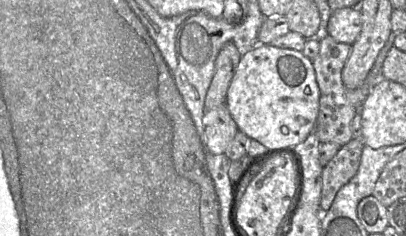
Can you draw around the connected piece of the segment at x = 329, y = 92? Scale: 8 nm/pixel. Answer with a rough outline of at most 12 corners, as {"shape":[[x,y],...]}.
{"shape":[[326,35],[312,59],[320,92],[314,133],[339,146],[368,96],[342,82],[352,45]]}

